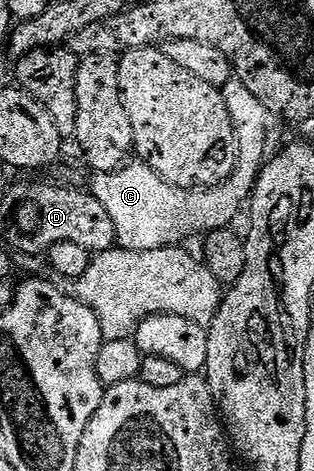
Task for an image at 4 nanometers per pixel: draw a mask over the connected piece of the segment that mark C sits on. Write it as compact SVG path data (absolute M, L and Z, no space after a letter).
M231 78L222 90L222 97L228 106L228 114L234 123L238 143L238 157L232 174L224 182L195 194L188 188L171 188L161 180L148 165L130 162L116 172L94 172L94 181L89 191L108 210L112 226L116 230L116 244L119 248L130 248L133 252L160 250L161 247L181 245L189 236L215 232L217 228L231 227L238 211L247 207L258 185L258 176L268 159L266 139L270 136L272 117L264 102L244 86L237 78Z

